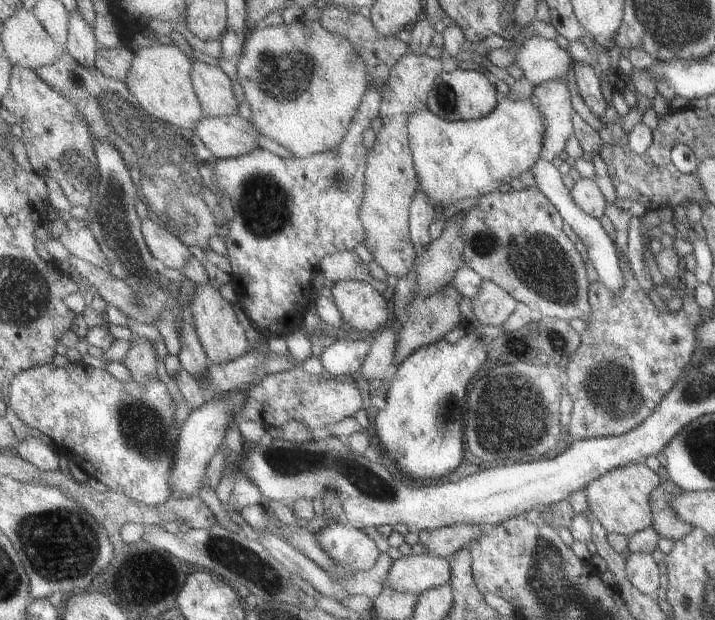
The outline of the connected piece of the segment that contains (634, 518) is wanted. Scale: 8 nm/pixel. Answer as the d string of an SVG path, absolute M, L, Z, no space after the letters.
M643 461L613 468L590 482L584 489L589 512L598 519L607 533L618 533L631 537L636 532L651 526L650 493L661 483L659 474Z

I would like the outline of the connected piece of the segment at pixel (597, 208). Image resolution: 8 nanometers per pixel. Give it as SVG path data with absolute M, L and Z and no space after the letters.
M581 177L570 189L572 200L578 208L581 208L586 214L599 219L604 215L606 208L606 199L594 177Z

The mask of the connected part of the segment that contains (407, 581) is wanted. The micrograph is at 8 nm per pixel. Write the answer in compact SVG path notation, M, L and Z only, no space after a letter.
M430 553L404 555L393 562L386 586L405 593L423 592L448 583L452 572L449 558L440 558Z

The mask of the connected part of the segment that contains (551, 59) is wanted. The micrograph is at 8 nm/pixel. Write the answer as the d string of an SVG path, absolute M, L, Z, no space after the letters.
M536 35L517 47L515 62L533 85L556 79L564 79L568 84L566 76L573 66L573 58L555 40Z

